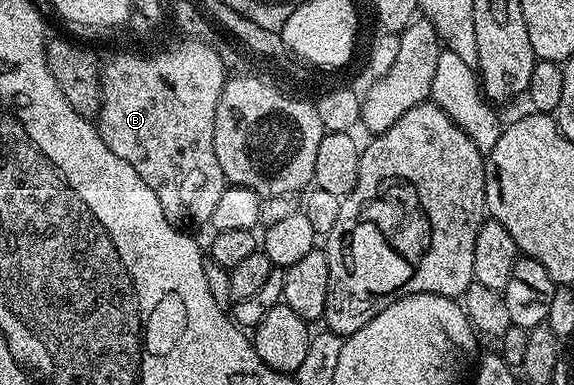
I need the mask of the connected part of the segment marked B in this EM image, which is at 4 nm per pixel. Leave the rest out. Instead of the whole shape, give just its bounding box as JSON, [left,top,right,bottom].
[96,45,228,226]

